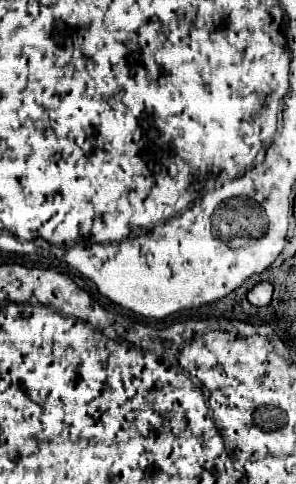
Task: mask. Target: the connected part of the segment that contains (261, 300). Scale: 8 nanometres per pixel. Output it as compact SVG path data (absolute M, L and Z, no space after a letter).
M256 283L250 291L248 291L248 301L256 307L264 307L270 303L272 299L272 285L270 283Z

